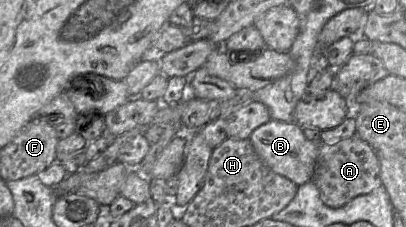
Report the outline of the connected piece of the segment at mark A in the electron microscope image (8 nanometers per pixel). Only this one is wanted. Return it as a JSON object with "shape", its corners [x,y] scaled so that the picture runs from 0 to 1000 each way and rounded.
{"shape":[[[877,590],[820,630],[786,626],[786,670],[771,797],[786,833],[791,885],[813,916],[837,916],[869,872],[906,855],[941,815],[933,705],[926,670],[904,626],[884,608]]]}

